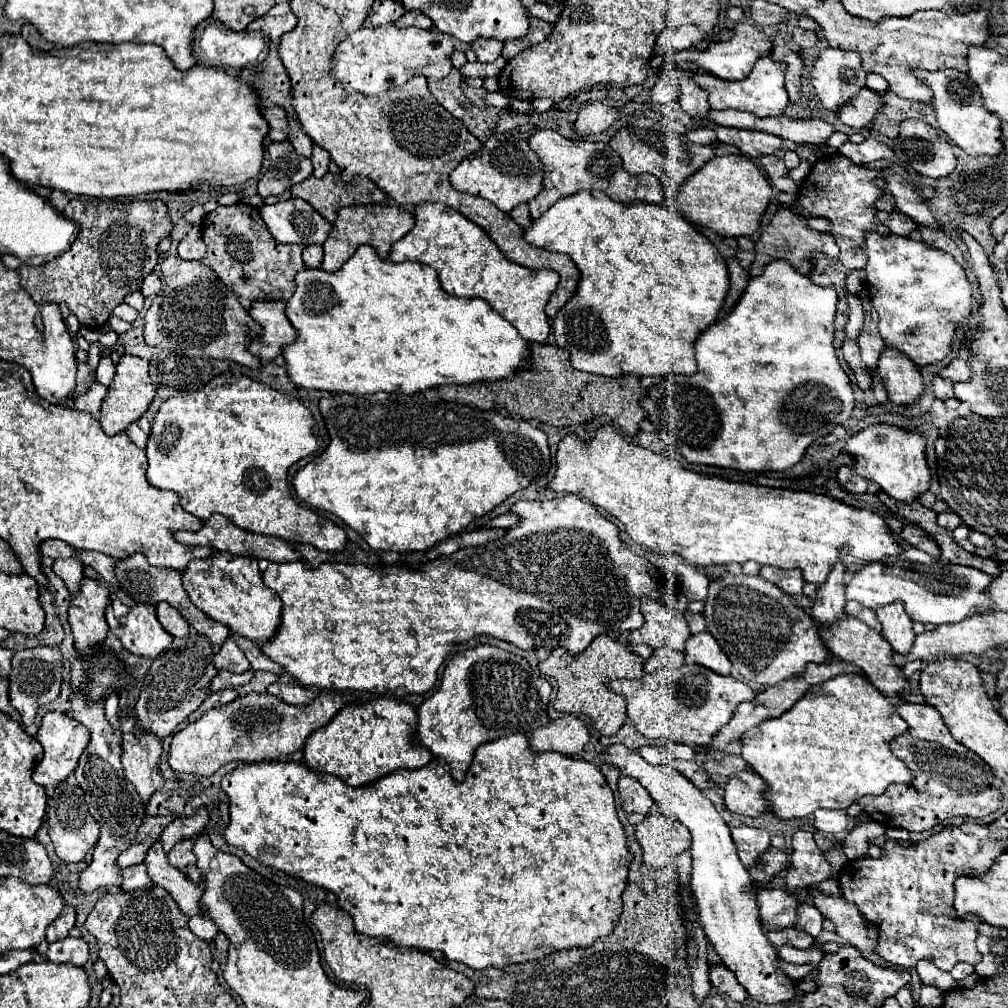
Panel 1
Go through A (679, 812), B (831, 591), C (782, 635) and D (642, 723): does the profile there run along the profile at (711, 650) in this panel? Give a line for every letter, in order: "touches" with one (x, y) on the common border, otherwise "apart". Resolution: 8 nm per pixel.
A: apart
B: apart
C: touches (721, 647)
D: touches (708, 668)

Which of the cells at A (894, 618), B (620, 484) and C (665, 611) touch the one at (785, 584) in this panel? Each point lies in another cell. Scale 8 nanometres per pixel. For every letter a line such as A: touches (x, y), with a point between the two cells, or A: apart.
A: apart
B: touches (787, 568)
C: apart

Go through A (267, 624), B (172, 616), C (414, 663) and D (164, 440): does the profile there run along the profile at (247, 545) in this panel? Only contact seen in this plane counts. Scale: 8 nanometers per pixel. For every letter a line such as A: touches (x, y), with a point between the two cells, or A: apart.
A: touches (238, 554)
B: apart
C: touches (283, 563)
D: touches (245, 528)

